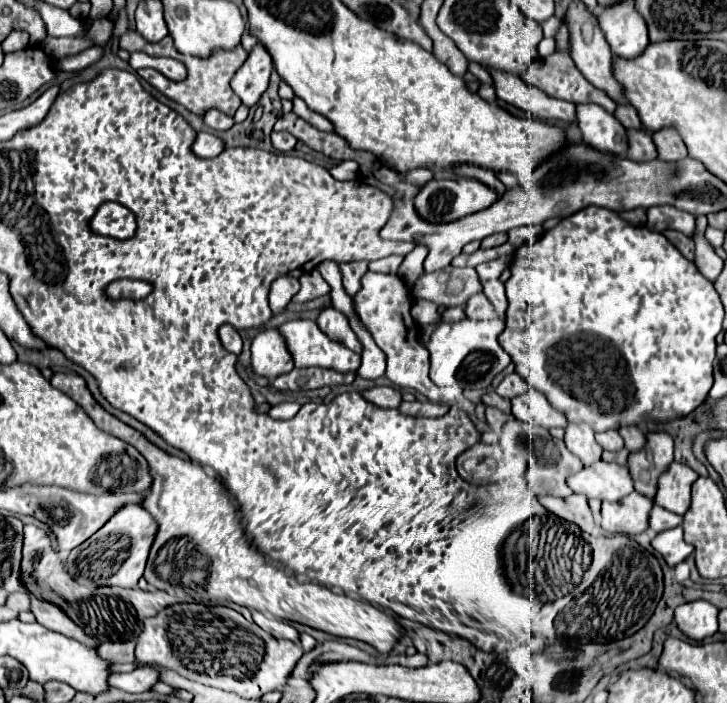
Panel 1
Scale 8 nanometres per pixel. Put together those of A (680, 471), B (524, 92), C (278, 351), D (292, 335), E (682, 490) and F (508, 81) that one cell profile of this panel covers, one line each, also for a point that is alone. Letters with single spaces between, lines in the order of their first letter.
A E
B F
C
D

